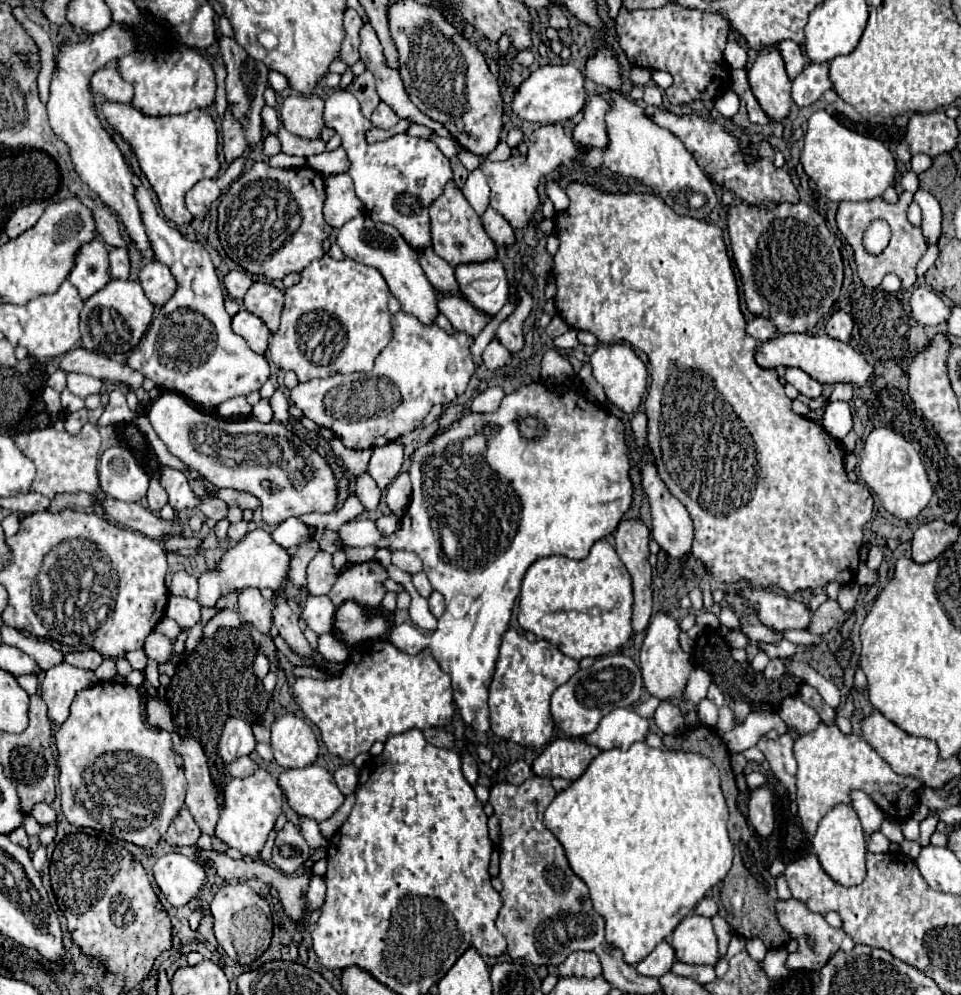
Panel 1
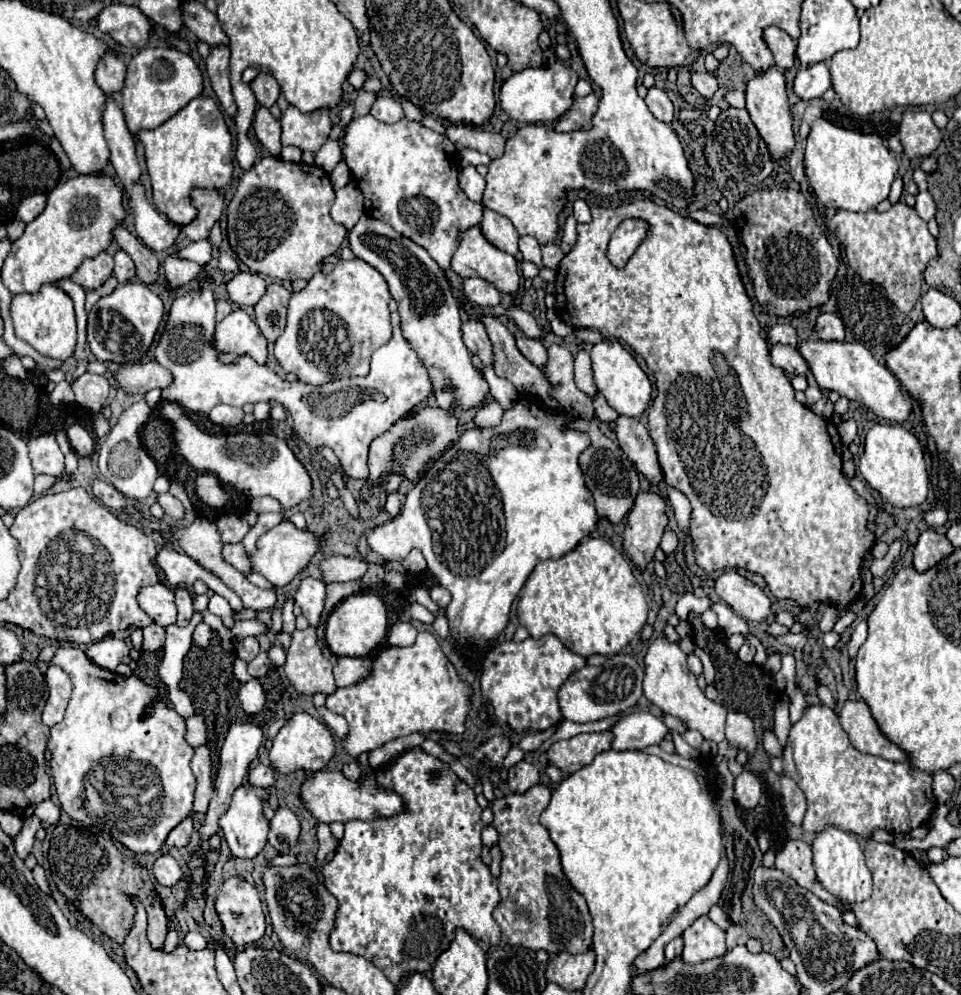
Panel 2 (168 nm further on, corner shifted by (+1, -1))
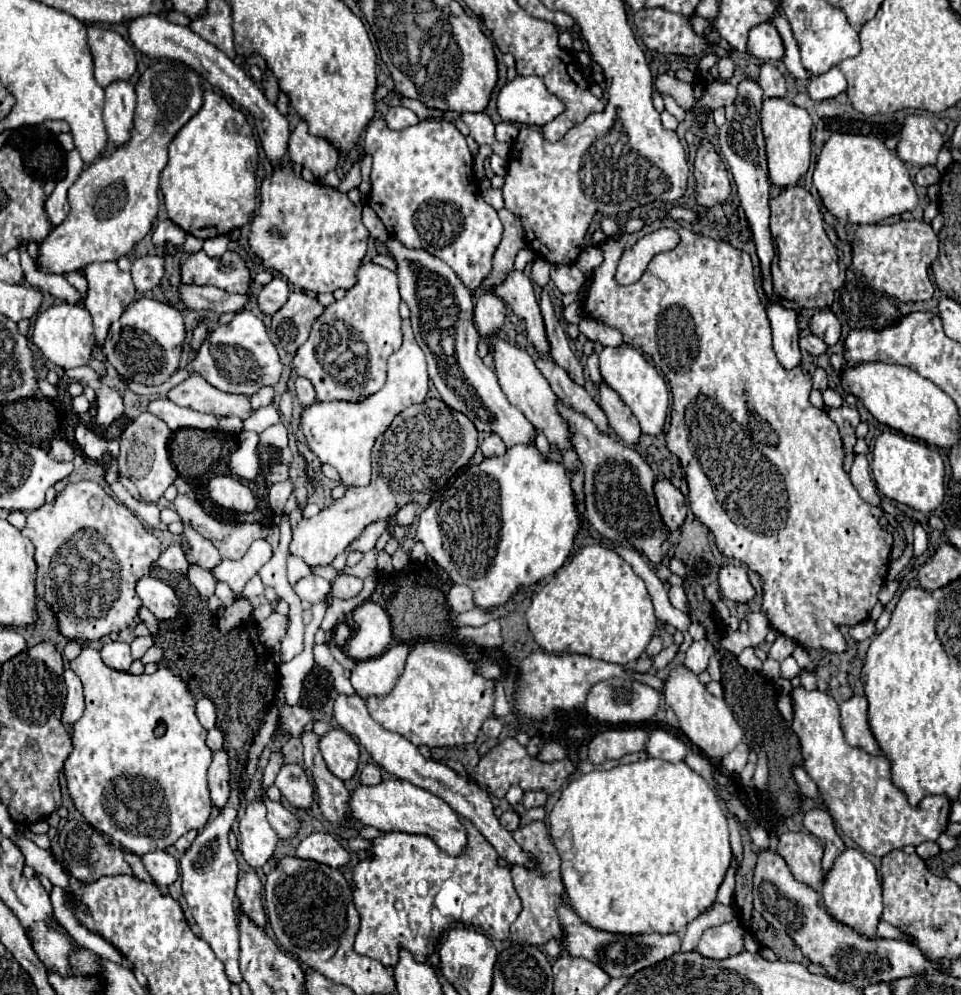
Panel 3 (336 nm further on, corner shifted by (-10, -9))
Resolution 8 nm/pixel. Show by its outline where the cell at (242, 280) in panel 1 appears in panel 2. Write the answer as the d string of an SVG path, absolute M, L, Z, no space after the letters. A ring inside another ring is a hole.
M238 271L228 283L226 283L228 295L238 305L256 305L260 297L266 291L266 281L258 273Z

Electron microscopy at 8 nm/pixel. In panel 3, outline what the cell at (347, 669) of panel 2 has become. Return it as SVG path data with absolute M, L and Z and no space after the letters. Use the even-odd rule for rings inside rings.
M393 645L389 651L375 659L359 661L351 673L351 683L355 691L363 699L389 695L399 675L403 673L407 653L409 653L407 645Z

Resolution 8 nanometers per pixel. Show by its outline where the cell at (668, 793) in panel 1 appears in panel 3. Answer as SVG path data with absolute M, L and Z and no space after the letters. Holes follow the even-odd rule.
M649 757L647 761L635 761L617 765L609 771L605 769L593 769L589 773L579 775L573 779L561 793L559 801L555 803L553 811L549 813L549 835L553 839L553 845L561 857L561 879L567 893L567 903L571 909L585 921L591 923L591 927L599 927L603 931L615 931L615 933L671 933L671 931L683 931L689 921L699 917L717 895L719 885L725 879L725 873L731 865L731 847L729 847L729 829L725 813L719 807L715 791L709 787L709 783L691 771L685 763L667 763L661 759Z

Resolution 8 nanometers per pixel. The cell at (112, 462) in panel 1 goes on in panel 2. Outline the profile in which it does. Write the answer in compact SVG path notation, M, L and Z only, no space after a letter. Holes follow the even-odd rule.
M142 399L138 403L134 403L130 409L126 409L120 417L120 421L116 423L116 427L108 433L108 437L104 439L104 443L100 445L100 455L98 455L98 469L100 475L112 483L122 495L142 501L144 497L148 497L152 493L154 481L158 477L158 469L156 463L148 457L148 453L144 451L140 439L138 439L138 431L140 427L146 423L150 415L150 407L148 403Z

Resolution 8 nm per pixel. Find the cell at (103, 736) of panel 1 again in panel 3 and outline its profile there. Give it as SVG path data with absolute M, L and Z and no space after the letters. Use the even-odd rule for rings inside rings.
M85 647L81 651L81 655L71 661L71 669L83 681L85 705L87 707L85 707L83 717L73 725L73 751L71 751L71 755L65 763L65 777L67 777L67 787L69 787L69 793L71 793L71 799L77 807L77 811L85 817L85 821L91 823L99 833L107 835L115 845L123 845L127 851L133 851L137 855L145 855L147 851L157 851L157 849L165 851L187 831L203 829L207 819L209 819L209 813L211 813L211 799L209 799L209 789L207 789L207 767L211 763L213 751L205 743L207 729L199 723L199 719L195 715L197 699L191 695L187 683L167 667L159 667L153 675L147 675L147 673L133 675L133 673L111 669L101 661L101 653L93 647Z

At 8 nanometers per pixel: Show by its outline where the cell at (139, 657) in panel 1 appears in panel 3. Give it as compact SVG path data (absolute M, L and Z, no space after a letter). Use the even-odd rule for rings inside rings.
M121 641L105 643L101 649L101 659L103 659L103 663L107 663L109 667L113 667L117 671L129 671L129 667L133 663L129 643L121 643Z

